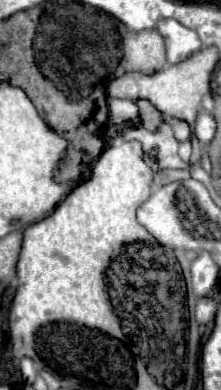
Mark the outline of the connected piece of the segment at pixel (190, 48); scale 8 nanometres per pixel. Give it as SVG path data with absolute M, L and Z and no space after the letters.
M164 18L156 22L156 30L162 34L166 42L166 54L168 62L182 62L182 58L188 58L190 54L200 50L200 38L194 30L182 26L178 20Z

